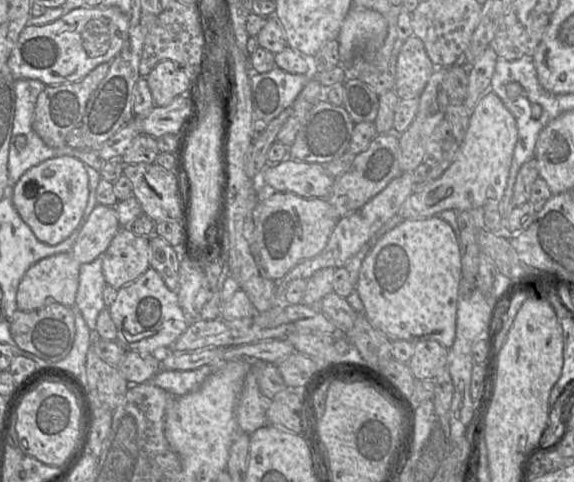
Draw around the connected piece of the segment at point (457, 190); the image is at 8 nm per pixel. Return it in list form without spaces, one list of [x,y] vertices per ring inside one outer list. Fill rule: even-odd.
[[[492,90],[487,91],[471,111],[468,129],[452,164],[437,180],[422,190],[412,192],[402,204],[399,214],[405,220],[427,219],[448,209],[483,209],[490,202],[500,202],[507,186],[517,139],[513,115]]]

